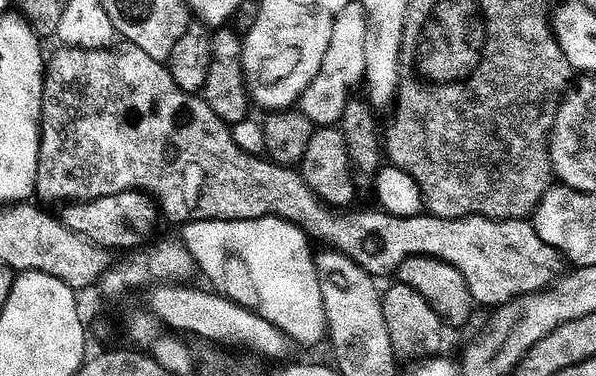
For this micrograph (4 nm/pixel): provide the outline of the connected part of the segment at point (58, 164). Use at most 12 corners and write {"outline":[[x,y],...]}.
{"outline":[[139,47],[46,65],[36,195],[277,217],[497,309],[564,257],[525,219],[327,207]]}

